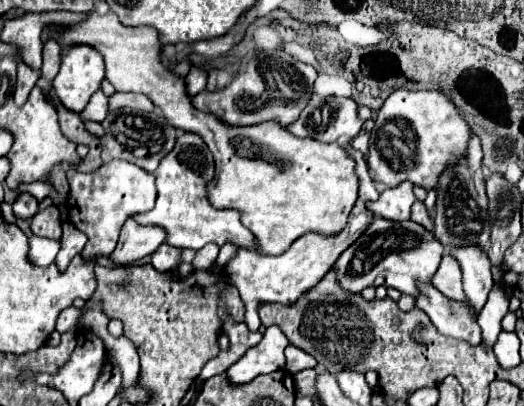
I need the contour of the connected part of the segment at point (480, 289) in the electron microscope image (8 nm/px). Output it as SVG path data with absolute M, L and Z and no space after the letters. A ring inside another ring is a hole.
M454 246L450 252L458 260L464 274L466 302L474 306L476 312L480 312L494 284L492 264L488 262L488 254L478 246L458 246L458 248Z

